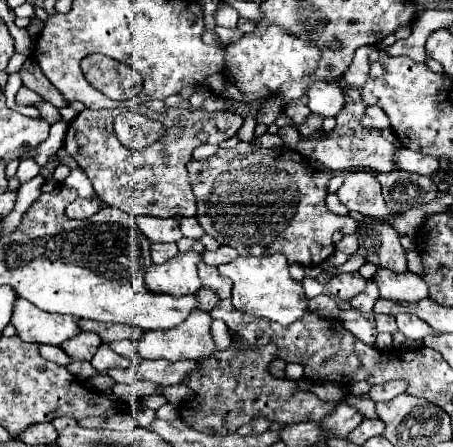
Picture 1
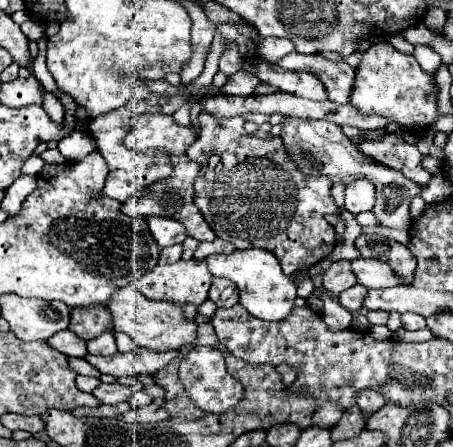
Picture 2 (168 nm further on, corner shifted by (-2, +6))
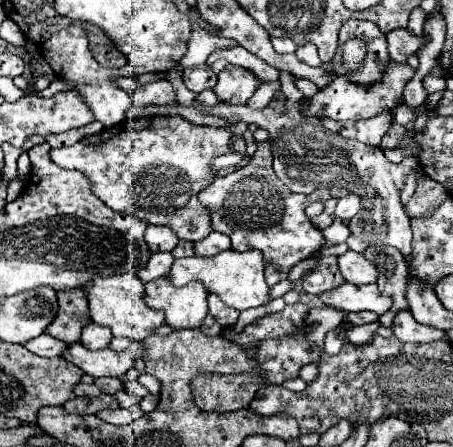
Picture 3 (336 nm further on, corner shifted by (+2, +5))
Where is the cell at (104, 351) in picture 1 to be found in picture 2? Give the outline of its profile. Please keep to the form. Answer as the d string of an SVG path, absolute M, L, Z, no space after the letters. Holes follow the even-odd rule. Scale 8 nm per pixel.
M104 332L98 338L88 340L88 352L96 354L96 356L114 356L116 350L116 342L112 338L112 332Z

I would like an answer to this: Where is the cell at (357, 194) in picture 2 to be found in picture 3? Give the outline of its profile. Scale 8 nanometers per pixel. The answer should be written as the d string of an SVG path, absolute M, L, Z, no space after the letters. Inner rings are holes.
M350 193L342 199L338 199L338 205L336 205L336 211L334 211L334 217L338 217L342 223L350 221L356 213L360 211L360 197Z

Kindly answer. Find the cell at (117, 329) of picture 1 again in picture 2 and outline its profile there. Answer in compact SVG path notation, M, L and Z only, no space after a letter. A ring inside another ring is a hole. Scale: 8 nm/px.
M106 306L94 308L72 308L70 312L70 330L84 340L92 340L104 332L112 332L112 314Z

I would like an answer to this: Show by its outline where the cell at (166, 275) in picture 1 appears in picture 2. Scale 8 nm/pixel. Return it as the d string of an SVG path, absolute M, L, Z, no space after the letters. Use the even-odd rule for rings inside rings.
M178 260L176 264L156 266L146 272L136 284L138 290L150 300L170 300L176 304L192 302L200 306L208 298L212 274L204 260Z

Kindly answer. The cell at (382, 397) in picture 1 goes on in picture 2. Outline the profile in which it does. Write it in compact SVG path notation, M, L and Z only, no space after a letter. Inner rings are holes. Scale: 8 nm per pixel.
M366 388L366 390L360 390L356 396L356 406L366 412L366 418L370 418L384 404L386 404L386 396L382 392L376 392L376 390Z

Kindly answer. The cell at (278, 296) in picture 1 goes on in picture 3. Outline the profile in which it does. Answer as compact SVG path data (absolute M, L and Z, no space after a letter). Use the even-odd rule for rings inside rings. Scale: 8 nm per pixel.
M226 249L224 253L218 253L216 257L184 257L174 259L172 269L168 273L168 279L172 285L186 285L190 281L200 281L208 293L218 295L228 307L234 307L238 311L266 305L268 303L268 285L264 279L264 259L260 251L232 251Z

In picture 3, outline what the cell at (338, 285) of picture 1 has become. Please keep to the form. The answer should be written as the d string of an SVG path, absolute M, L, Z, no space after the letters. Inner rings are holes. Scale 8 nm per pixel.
M332 255L320 257L318 265L308 275L302 277L302 287L310 295L320 295L342 283L344 283L344 277L340 277L336 257L332 257Z

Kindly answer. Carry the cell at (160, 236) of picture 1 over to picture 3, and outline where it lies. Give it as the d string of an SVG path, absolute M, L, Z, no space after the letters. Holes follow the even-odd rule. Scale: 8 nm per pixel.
M148 225L144 239L146 239L146 245L152 253L172 251L178 245L176 233L172 233L172 229L168 229L168 227L158 227L158 225Z

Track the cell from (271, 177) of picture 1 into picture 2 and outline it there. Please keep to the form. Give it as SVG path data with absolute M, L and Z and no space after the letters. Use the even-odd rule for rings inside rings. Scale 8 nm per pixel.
M200 114L198 116L202 132L200 138L188 148L186 156L200 164L200 176L194 182L194 200L200 208L208 226L216 232L218 238L232 242L236 248L264 248L278 256L284 274L306 272L310 266L328 258L336 244L334 226L328 222L328 214L336 214L338 206L330 196L332 178L328 176L306 176L288 160L284 144L280 138L262 140L258 136L248 136L244 132L244 120L236 118L218 118ZM212 156L220 158L220 164L214 170L214 178L208 180L204 174L208 170L208 160Z

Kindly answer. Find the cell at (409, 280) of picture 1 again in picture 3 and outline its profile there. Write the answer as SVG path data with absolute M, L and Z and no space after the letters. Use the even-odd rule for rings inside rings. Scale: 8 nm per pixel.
M346 251L344 255L338 257L338 269L342 277L352 283L352 285L366 285L366 283L376 283L378 271L374 263L370 263L362 253Z

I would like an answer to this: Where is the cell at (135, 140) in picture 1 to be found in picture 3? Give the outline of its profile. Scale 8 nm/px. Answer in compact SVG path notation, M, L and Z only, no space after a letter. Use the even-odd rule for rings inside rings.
M154 115L154 117L140 117L136 121L124 119L120 125L114 125L112 129L104 129L96 135L88 135L70 147L52 149L50 157L56 165L64 169L82 171L88 177L92 191L110 209L134 215L148 225L170 227L180 239L200 241L212 231L212 227L210 227L208 209L200 205L198 193L210 187L216 177L220 177L218 171L212 169L212 159L218 155L234 153L232 141L234 141L234 133L230 127L194 125L182 117Z

